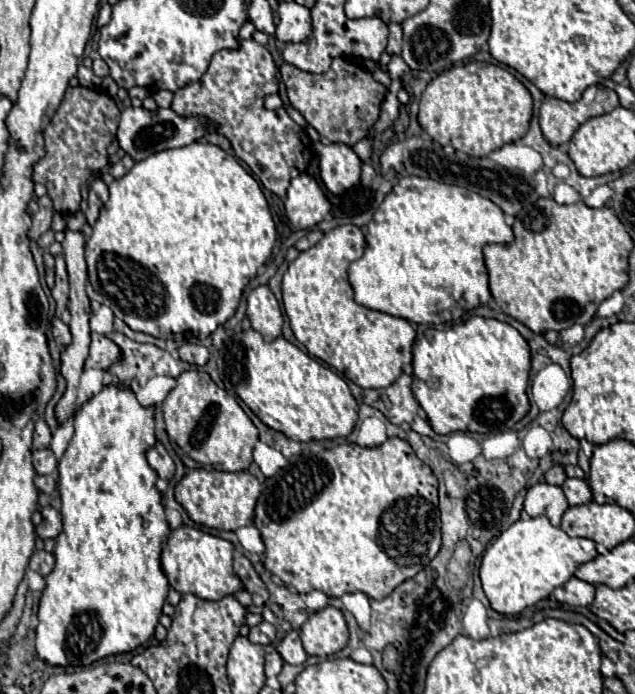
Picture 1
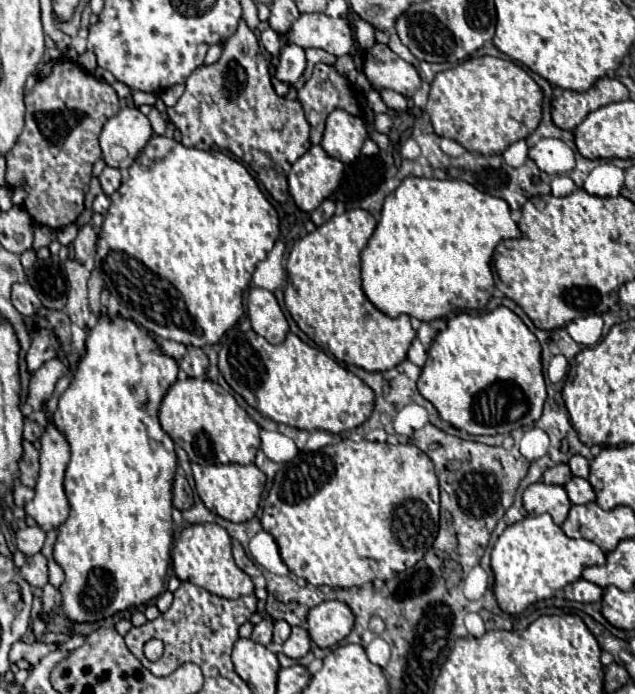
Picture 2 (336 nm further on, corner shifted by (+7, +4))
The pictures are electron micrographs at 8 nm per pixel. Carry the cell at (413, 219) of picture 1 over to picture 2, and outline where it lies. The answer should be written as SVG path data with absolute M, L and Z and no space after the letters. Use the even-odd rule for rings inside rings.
M409 176L405 178L395 192L391 192L387 198L385 198L385 204L381 208L381 216L379 216L379 222L377 222L377 228L373 232L373 236L369 238L365 250L361 252L361 280L363 280L363 292L365 296L387 316L395 318L399 314L407 314L407 316L413 316L421 322L433 322L435 318L443 318L451 312L457 312L457 310L481 310L489 300L491 300L491 294L493 294L493 272L491 272L491 256L493 256L493 250L495 246L505 240L505 238L519 238L521 232L517 228L517 224L511 220L511 214L509 214L509 206L505 204L505 200L501 198L493 198L477 188L473 188L471 184L463 182L459 179L437 179L437 178L417 178L417 176Z

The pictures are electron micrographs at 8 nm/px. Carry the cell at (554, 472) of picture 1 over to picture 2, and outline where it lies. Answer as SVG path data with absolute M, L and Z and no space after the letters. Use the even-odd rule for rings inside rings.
M555 464L553 468L547 468L547 470L543 472L543 482L545 482L545 484L563 486L563 484L567 484L571 478L573 478L573 474L571 474L571 470L569 470L567 464Z

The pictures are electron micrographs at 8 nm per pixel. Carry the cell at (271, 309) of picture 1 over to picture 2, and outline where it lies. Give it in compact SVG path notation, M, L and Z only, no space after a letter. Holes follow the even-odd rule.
M251 288L247 298L247 310L253 330L269 340L271 344L279 344L285 340L289 332L289 324L285 314L281 312L275 296L265 288Z

